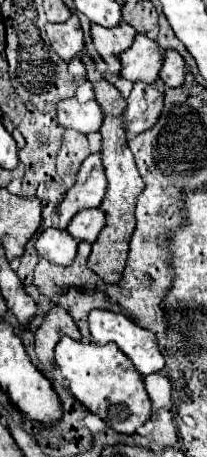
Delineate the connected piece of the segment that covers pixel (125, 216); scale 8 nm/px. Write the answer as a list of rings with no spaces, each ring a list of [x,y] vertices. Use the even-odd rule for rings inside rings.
[[[89,55],[81,57],[85,67],[87,67],[87,79],[91,81],[93,89],[95,89],[95,99],[99,101],[101,109],[103,109],[103,125],[101,125],[101,135],[103,135],[103,167],[107,173],[107,195],[101,203],[101,207],[107,213],[107,225],[101,229],[97,241],[93,243],[93,251],[89,255],[87,267],[91,271],[95,271],[105,283],[119,283],[123,269],[125,269],[125,261],[127,261],[127,253],[129,253],[129,241],[135,229],[135,203],[137,197],[141,195],[141,191],[145,189],[145,181],[141,179],[137,167],[135,167],[135,159],[133,153],[127,145],[127,131],[123,125],[123,113],[125,113],[125,99],[121,97],[121,93],[97,71],[95,61]]]

